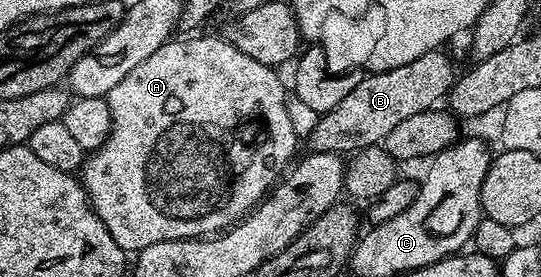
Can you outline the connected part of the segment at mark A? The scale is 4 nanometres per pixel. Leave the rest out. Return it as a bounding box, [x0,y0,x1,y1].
[80,35,300,251]

